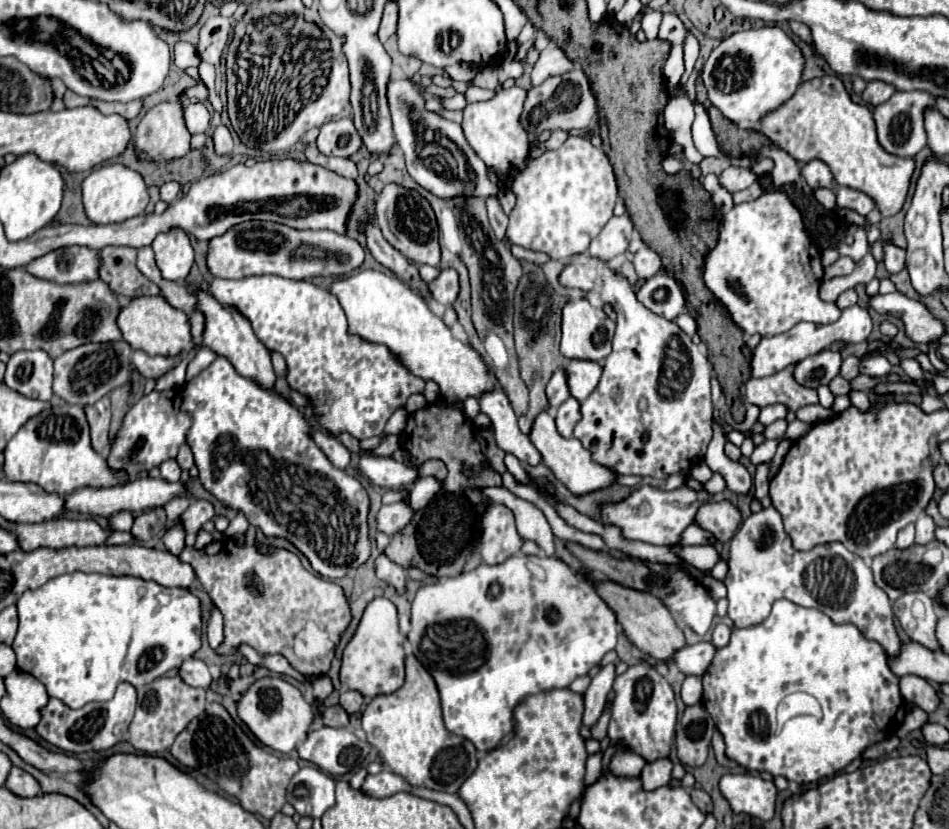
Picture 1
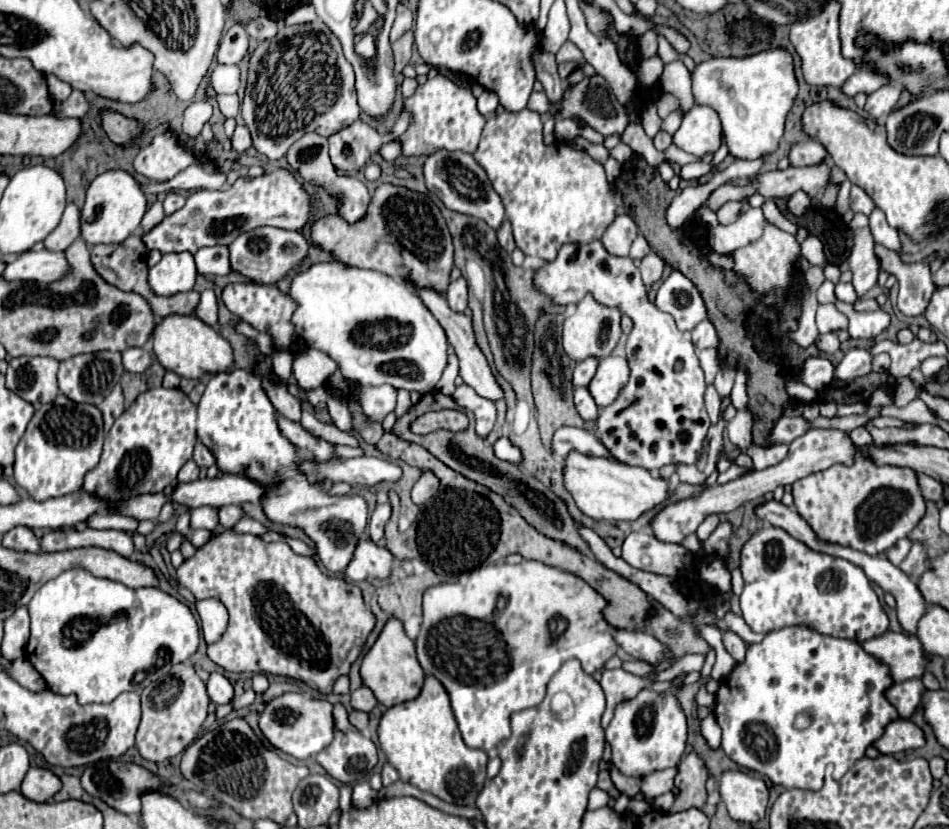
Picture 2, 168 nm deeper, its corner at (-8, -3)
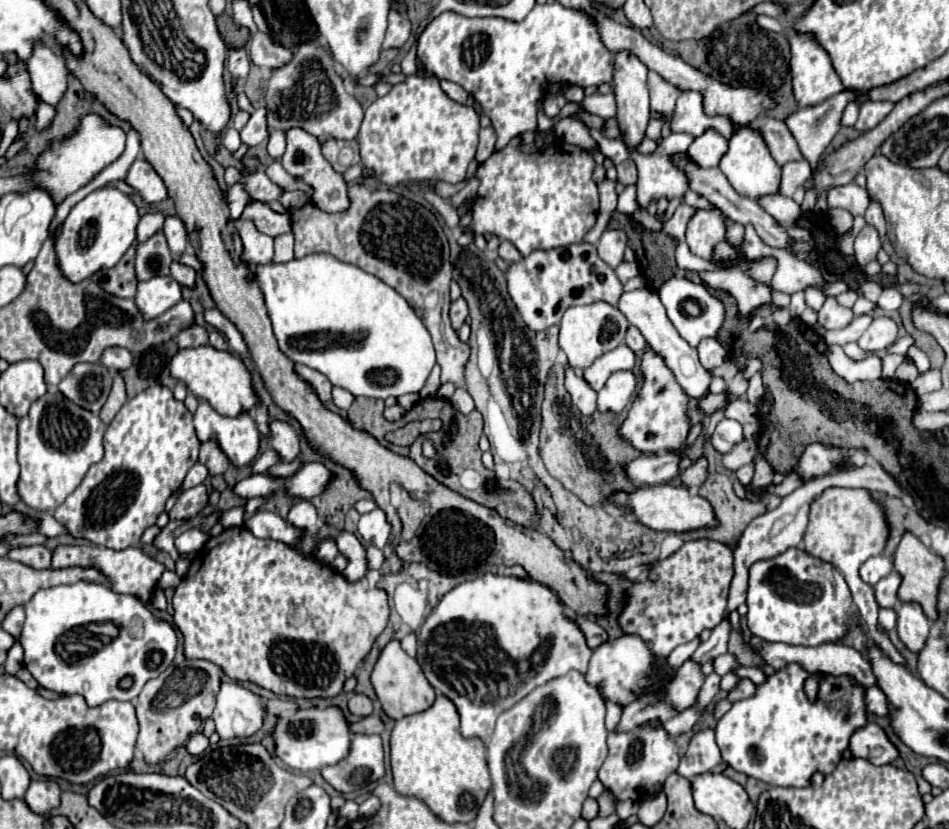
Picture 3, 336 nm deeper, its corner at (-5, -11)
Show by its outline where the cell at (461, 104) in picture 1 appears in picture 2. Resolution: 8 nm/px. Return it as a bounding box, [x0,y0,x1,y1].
[397,78,486,156]

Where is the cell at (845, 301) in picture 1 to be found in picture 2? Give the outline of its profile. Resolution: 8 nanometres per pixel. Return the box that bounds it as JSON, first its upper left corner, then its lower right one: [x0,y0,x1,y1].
[849,228,879,296]

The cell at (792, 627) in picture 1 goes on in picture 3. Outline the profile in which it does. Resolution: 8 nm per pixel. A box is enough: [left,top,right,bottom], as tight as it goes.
[716,662,868,788]

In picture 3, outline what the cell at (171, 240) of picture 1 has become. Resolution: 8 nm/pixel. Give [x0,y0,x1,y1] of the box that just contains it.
[136,276,182,318]

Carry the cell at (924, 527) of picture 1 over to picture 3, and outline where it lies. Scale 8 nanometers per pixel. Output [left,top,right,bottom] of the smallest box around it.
[874,572,902,608]

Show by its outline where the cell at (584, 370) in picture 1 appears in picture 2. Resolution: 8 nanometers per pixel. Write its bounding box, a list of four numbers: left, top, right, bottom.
[589,356,629,408]

